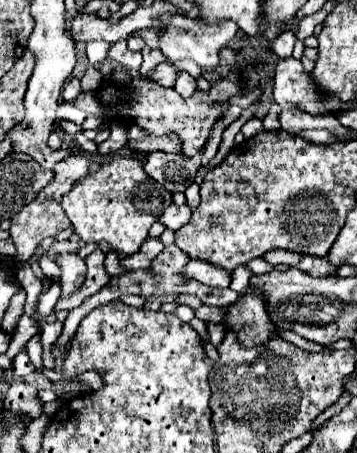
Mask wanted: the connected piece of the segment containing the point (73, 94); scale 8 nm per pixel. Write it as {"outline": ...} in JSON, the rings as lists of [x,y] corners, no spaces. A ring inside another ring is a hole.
{"outline":[[[72,78],[72,80],[66,84],[62,96],[64,96],[64,100],[66,100],[68,104],[72,104],[72,102],[76,102],[76,98],[78,98],[80,92],[82,92],[82,90],[80,90],[80,80],[78,80],[78,78]]]}

